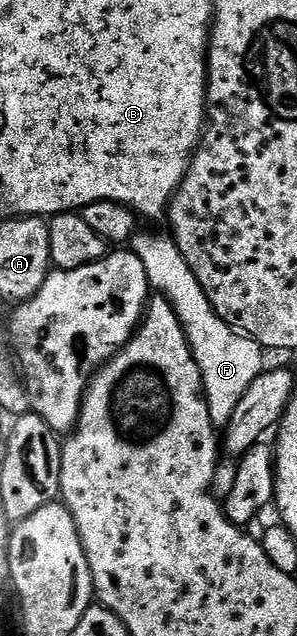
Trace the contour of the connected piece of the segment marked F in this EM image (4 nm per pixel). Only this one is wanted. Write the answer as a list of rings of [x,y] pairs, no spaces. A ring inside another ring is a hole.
[[[134,234],[131,249],[143,261],[143,269],[147,269],[150,288],[168,299],[179,317],[189,348],[193,350],[193,356],[199,365],[211,421],[214,427],[223,429],[231,421],[231,413],[235,413],[239,397],[247,393],[247,385],[251,385],[251,381],[255,381],[255,377],[259,377],[266,366],[265,359],[261,356],[263,348],[249,336],[234,331],[213,312],[211,301],[207,301],[207,293],[203,293],[195,273],[191,273],[191,265],[187,265],[177,244],[168,234],[141,234]]]

